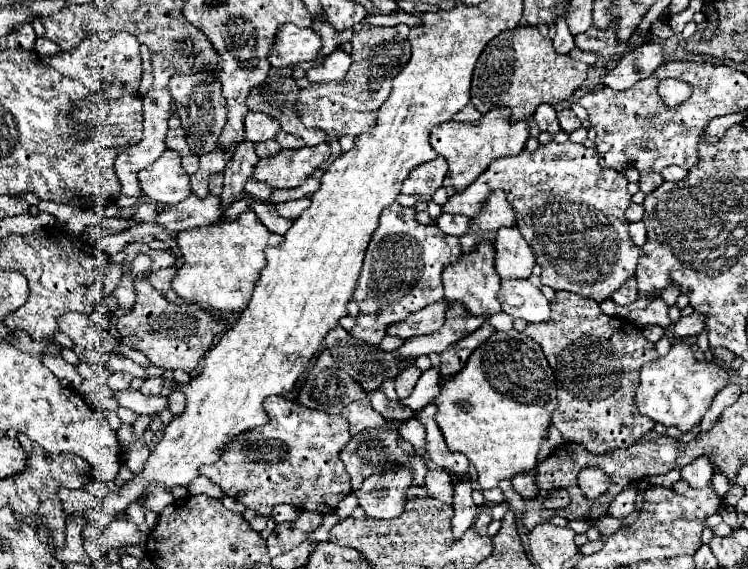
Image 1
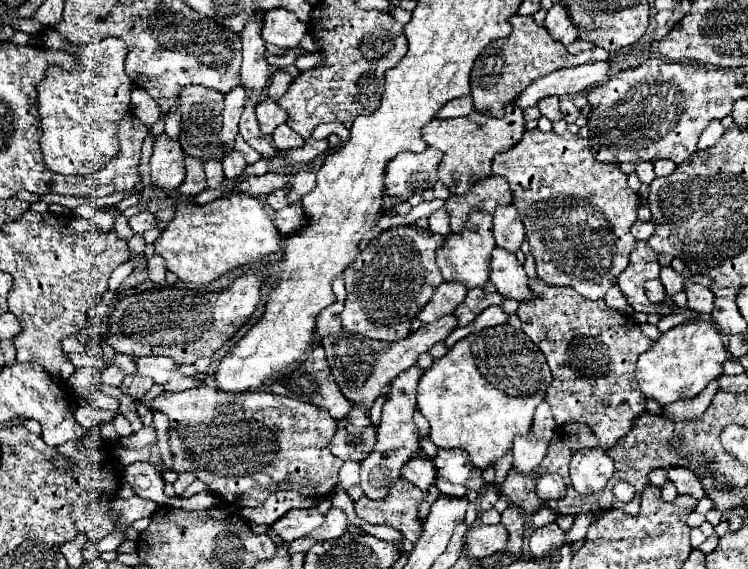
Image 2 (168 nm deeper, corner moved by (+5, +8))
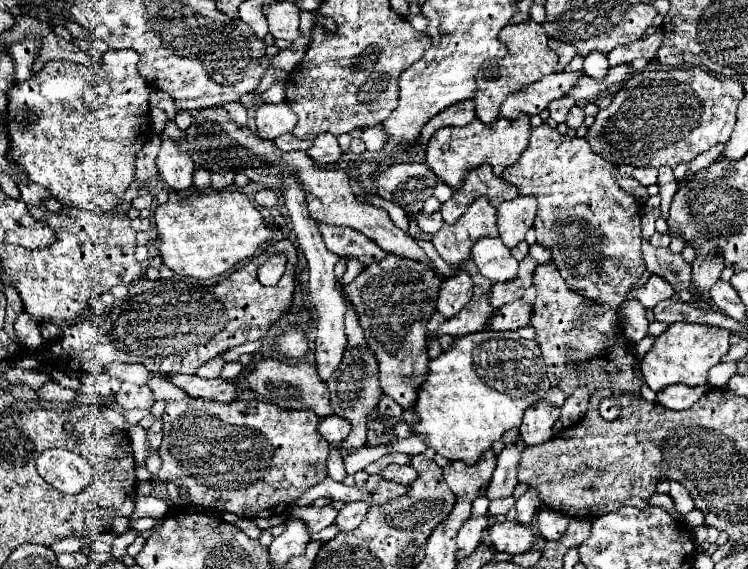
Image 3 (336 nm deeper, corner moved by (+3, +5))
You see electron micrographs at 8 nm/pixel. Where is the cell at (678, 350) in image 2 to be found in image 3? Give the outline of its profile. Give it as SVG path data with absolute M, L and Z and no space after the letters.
M675 322L655 338L651 350L645 354L641 362L641 372L645 382L651 386L653 392L659 392L671 384L687 384L699 386L707 384L707 372L711 366L719 364L721 356L729 350L729 336L731 332L715 326L701 326L701 324L687 324Z

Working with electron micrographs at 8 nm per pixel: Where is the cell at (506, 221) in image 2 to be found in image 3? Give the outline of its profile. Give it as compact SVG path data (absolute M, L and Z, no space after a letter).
M517 196L497 208L497 230L507 248L515 248L533 226L537 212L535 196Z

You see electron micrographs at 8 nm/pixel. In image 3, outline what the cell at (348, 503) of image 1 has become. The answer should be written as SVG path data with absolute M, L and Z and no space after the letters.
M351 502L351 504L345 504L341 510L339 510L339 516L335 520L335 524L341 528L341 532L349 532L349 530L355 530L361 520L365 518L369 506L365 502Z

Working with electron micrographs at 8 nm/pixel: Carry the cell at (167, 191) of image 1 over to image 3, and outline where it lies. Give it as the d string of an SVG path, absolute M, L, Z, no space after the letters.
M167 122L161 134L161 150L157 156L157 168L169 188L181 192L193 184L195 164L191 156L181 148L181 130L175 122Z

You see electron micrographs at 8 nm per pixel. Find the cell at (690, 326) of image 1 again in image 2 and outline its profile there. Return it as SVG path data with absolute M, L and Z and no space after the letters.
M689 285L685 289L689 301L687 301L687 309L697 311L697 313L711 313L713 311L713 293L707 287L701 285Z

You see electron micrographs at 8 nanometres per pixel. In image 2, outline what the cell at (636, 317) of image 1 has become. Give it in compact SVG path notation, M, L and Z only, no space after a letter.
M653 279L653 281L647 281L645 283L645 293L649 297L651 303L663 303L665 301L665 289L663 289L663 283L659 279Z

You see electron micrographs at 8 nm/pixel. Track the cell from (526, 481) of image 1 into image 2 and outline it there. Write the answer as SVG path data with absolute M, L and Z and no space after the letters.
M543 401L535 411L531 431L513 441L513 449L511 449L513 469L525 477L537 475L537 469L547 453L553 433L555 433L555 421L551 415L551 407Z

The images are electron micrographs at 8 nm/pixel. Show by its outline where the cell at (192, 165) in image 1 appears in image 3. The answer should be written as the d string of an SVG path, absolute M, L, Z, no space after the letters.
M197 168L195 174L193 174L193 184L201 190L201 192L207 192L211 188L211 172L203 170L203 168Z

